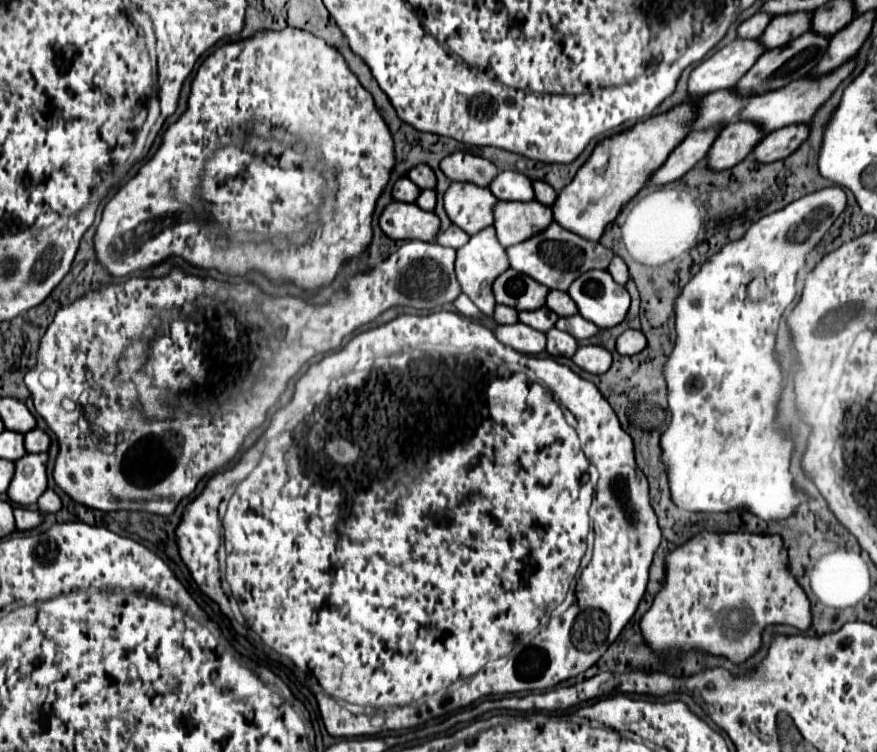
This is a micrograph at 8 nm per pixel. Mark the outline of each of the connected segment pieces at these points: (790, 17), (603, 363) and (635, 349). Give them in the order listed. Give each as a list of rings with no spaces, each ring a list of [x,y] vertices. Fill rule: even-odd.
[[[791,12],[775,16],[759,40],[763,40],[767,48],[779,48],[807,32],[811,28],[811,16],[813,12]]]
[[[587,344],[587,346],[581,346],[575,356],[573,356],[573,362],[585,370],[585,372],[591,372],[591,374],[603,374],[611,368],[611,352],[605,350],[603,346],[595,346],[595,344]]]
[[[625,330],[617,340],[619,354],[639,354],[647,346],[647,338],[641,330]]]

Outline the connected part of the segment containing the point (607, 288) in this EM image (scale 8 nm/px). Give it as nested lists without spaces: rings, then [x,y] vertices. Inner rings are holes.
[[[591,270],[579,276],[569,296],[575,300],[579,314],[599,328],[613,328],[623,322],[629,310],[629,292],[625,286],[615,284],[605,270]]]

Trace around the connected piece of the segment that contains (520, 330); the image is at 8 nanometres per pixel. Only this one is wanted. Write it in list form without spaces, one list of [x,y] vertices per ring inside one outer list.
[[[521,322],[511,324],[511,326],[497,326],[495,336],[503,344],[507,344],[523,354],[539,354],[545,350],[545,334],[525,326]]]

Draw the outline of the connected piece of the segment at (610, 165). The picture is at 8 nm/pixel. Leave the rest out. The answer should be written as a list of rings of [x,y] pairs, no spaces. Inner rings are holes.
[[[689,96],[669,112],[651,116],[613,138],[597,142],[587,162],[579,168],[571,184],[559,192],[551,206],[555,222],[587,240],[599,240],[605,226],[617,218],[621,208],[649,182],[651,174],[665,164],[673,148],[685,140],[687,120],[691,120],[691,100],[699,98]]]

